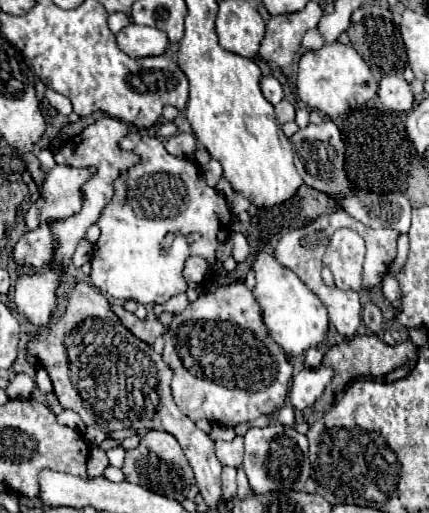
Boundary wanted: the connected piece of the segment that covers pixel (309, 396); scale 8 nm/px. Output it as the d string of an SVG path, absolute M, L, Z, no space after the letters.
M319 367L315 371L299 371L299 375L293 377L289 401L297 411L303 411L311 407L323 393L323 389L331 383L333 371L329 367Z

